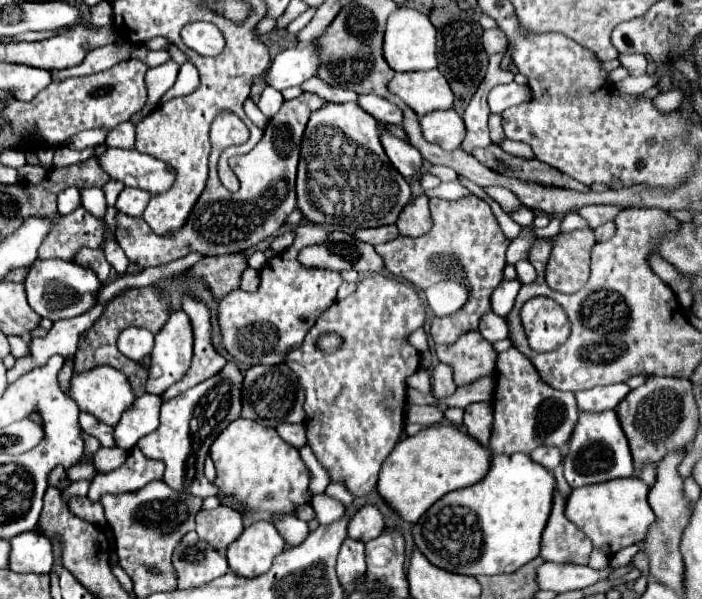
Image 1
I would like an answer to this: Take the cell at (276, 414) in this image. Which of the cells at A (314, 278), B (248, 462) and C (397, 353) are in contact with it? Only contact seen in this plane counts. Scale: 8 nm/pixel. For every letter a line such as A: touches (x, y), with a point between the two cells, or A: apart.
A: touches (264, 364)
B: touches (257, 422)
C: touches (300, 386)

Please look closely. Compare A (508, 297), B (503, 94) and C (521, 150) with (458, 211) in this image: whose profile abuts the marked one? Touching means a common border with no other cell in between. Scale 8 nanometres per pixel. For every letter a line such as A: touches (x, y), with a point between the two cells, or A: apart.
A: touches (492, 294)
B: apart
C: apart

